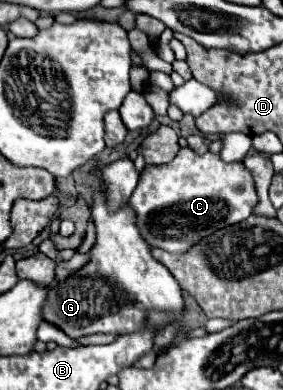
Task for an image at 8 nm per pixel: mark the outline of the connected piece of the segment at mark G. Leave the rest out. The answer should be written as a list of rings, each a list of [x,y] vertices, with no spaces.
[[[97,190],[89,210],[97,234],[89,262],[67,280],[51,284],[49,300],[45,302],[45,322],[63,328],[63,332],[75,340],[91,334],[135,332],[145,326],[147,312],[151,310],[179,312],[177,308],[183,304],[181,288],[169,270],[151,256],[151,248],[137,228],[135,212],[129,208],[129,202],[111,212],[105,190]]]

